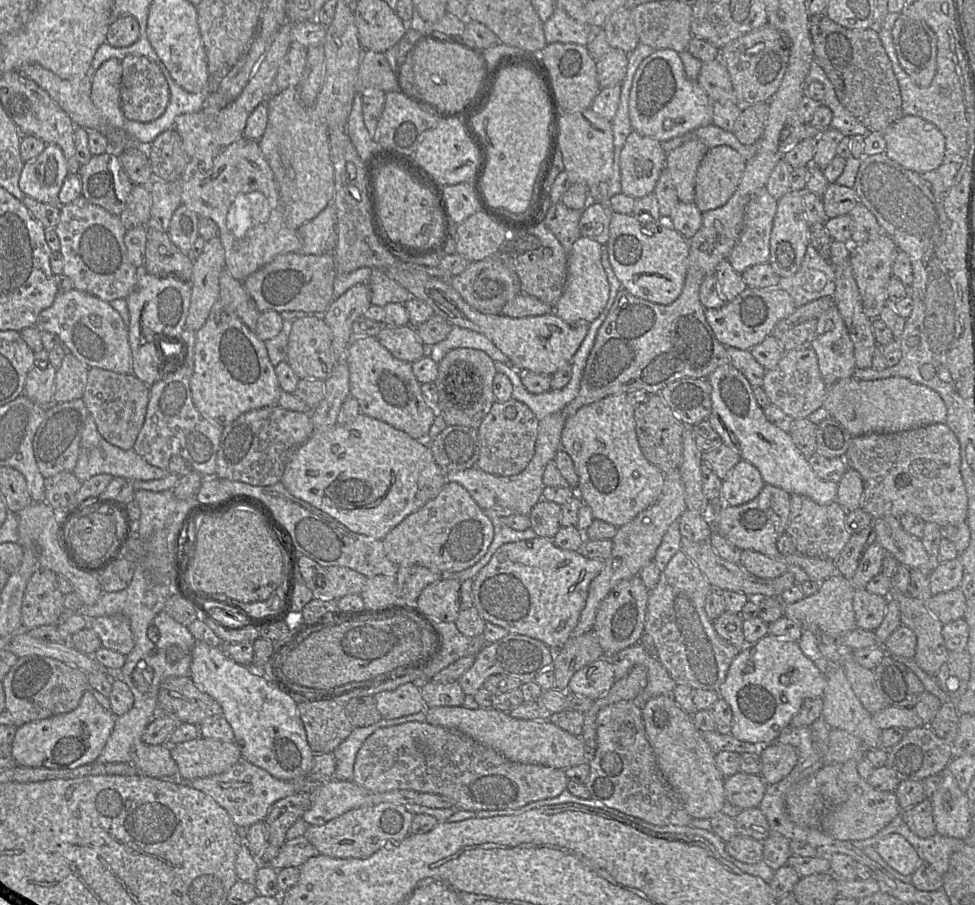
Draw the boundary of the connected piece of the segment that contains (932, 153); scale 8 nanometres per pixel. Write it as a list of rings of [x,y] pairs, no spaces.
[[[902,116],[883,133],[886,149],[889,158],[897,162],[902,167],[925,173],[940,166],[944,158],[945,140],[943,135],[927,121],[915,116]]]

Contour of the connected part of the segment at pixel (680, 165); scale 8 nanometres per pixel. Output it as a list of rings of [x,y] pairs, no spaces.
[[[690,140],[667,153],[665,168],[670,173],[680,202],[694,202],[696,172],[707,151],[701,141]]]

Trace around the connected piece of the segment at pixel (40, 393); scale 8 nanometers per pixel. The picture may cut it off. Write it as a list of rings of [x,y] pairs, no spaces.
[[[50,363],[45,368],[34,365],[28,372],[23,394],[31,401],[48,407],[53,401],[56,368]]]

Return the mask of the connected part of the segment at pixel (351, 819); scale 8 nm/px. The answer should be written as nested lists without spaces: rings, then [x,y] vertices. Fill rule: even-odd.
[[[382,802],[351,809],[324,825],[308,826],[304,837],[325,855],[338,859],[367,859],[389,843],[407,838],[411,834],[413,815],[405,806]]]

